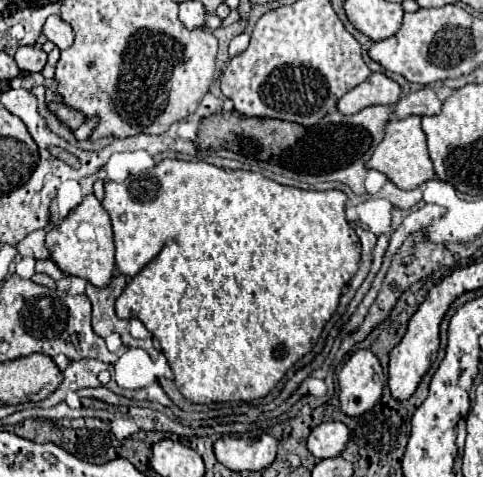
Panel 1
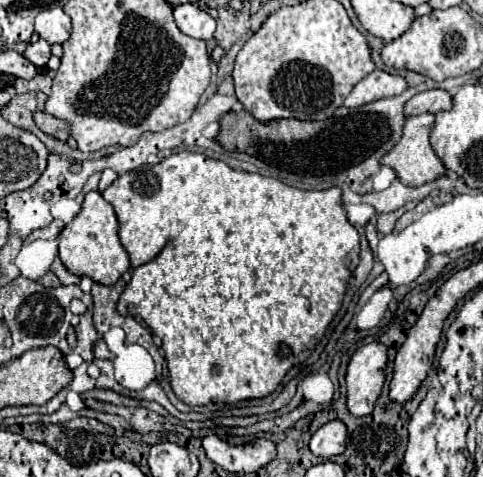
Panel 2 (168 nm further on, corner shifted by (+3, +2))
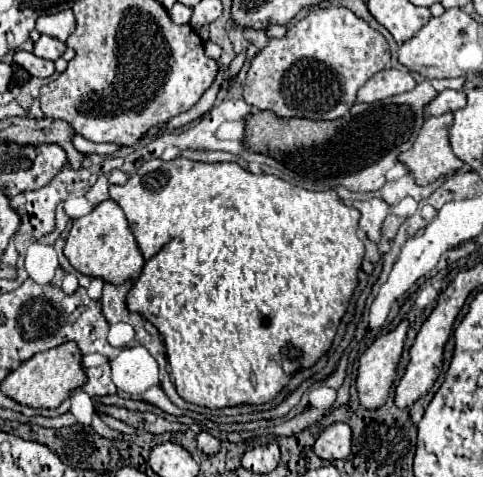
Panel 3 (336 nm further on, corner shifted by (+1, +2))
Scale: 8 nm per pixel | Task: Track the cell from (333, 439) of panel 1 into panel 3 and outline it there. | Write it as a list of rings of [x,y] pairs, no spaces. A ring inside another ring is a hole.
[[[336,422],[330,424],[316,440],[314,452],[322,460],[340,460],[348,458],[352,450],[352,432],[348,424]]]

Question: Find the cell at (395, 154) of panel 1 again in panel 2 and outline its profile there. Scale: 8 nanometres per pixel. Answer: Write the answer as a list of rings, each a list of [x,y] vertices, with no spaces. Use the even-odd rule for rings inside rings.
[[[420,114],[420,116],[406,118],[402,138],[398,140],[398,144],[388,154],[384,154],[384,158],[380,158],[380,164],[382,166],[390,166],[396,172],[398,180],[404,182],[406,186],[422,186],[422,184],[432,182],[432,180],[436,180],[436,178],[446,174],[446,168],[438,160],[438,156],[432,152],[432,146],[428,142],[428,134],[430,134],[430,124],[432,122],[434,122],[432,114]]]

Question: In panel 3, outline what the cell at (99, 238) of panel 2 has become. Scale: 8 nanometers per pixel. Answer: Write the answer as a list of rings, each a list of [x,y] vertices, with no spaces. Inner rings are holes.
[[[114,200],[100,202],[90,214],[72,222],[70,234],[66,238],[64,256],[70,264],[92,278],[102,278],[110,284],[122,284],[126,280],[136,280],[146,264],[142,252],[138,250],[136,238],[128,228],[128,220],[122,208]]]

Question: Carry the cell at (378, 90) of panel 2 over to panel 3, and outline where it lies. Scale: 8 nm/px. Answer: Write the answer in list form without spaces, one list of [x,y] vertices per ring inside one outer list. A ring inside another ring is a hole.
[[[382,70],[376,76],[372,76],[360,90],[358,90],[358,102],[376,102],[384,100],[402,92],[408,92],[416,86],[410,72],[400,70]]]

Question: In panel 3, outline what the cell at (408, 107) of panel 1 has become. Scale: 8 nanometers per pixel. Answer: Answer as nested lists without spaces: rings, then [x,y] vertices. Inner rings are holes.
[[[444,90],[426,106],[426,116],[440,116],[446,112],[456,112],[464,106],[466,106],[466,94],[464,92]]]

